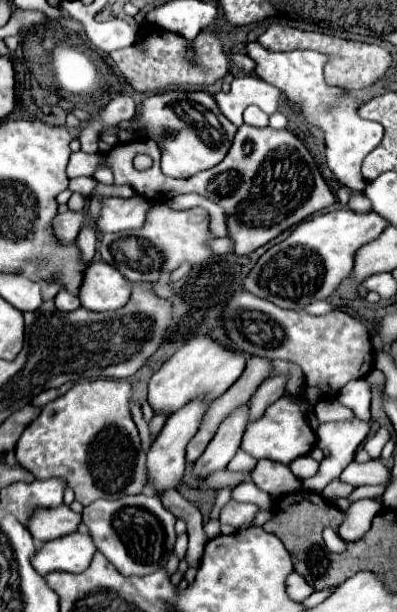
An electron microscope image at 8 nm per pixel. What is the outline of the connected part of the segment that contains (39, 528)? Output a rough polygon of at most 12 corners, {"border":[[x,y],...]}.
{"border":[[67,505],[37,509],[27,523],[33,539],[53,541],[79,529]]}

